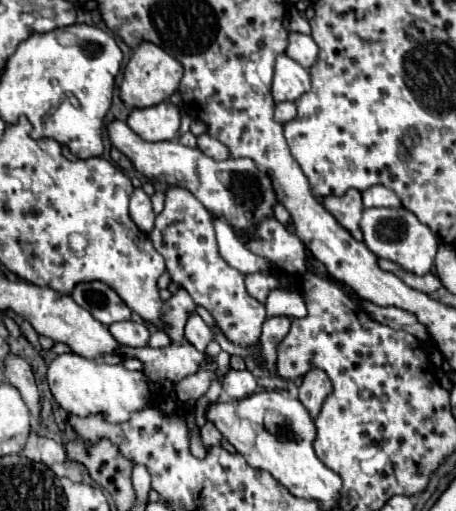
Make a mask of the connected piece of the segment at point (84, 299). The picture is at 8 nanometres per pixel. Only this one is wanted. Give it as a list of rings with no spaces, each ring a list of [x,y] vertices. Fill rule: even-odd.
[[[100,281],[80,283],[78,287],[74,287],[72,299],[80,307],[86,307],[86,311],[90,311],[100,323],[106,323],[106,325],[128,321],[132,315],[132,311],[116,295],[116,291],[112,291],[106,283],[100,283]]]

